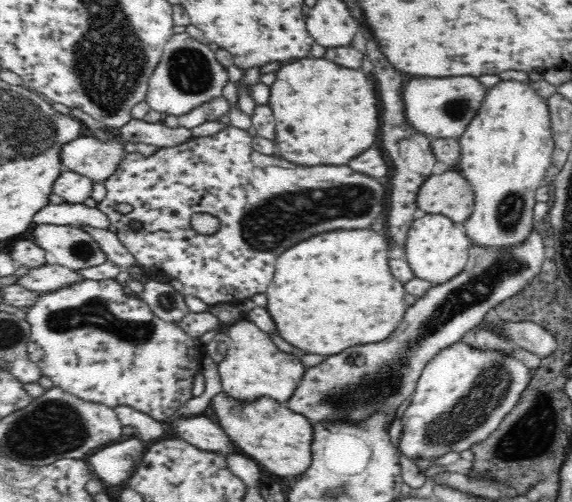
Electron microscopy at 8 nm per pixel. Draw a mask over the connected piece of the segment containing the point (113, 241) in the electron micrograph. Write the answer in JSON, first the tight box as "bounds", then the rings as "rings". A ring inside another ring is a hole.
{"bounds":[79,225,138,268],"rings":[[[80,225],[79,227],[92,236],[104,251],[107,260],[110,260],[114,265],[124,268],[138,266],[136,259],[128,252],[116,233],[112,233],[108,229],[94,228],[88,225]]]}

